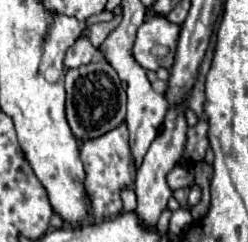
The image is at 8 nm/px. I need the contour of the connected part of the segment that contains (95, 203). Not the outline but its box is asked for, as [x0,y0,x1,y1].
[80,123,136,219]

